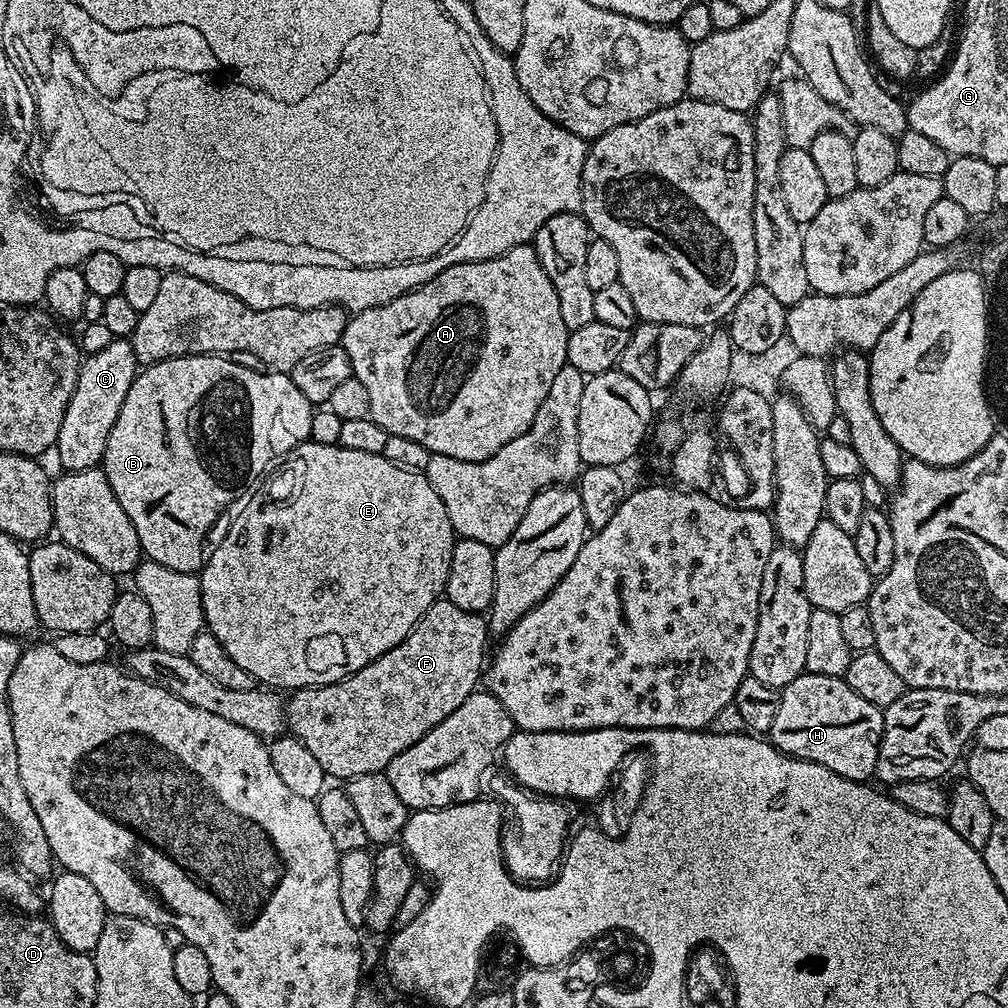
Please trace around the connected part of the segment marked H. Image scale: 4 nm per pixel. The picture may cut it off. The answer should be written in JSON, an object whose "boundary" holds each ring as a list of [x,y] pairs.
{"boundary":[[[805,671],[804,675],[794,678],[794,682],[790,682],[780,692],[778,714],[774,714],[774,722],[768,727],[767,735],[776,749],[788,756],[826,766],[826,770],[834,770],[834,774],[842,774],[842,778],[864,782],[876,771],[883,729],[883,711],[866,702],[866,698],[854,694],[843,678]]]}

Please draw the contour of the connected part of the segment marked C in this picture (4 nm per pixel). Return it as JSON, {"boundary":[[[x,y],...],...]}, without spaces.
{"boundary":[[[114,338],[110,346],[98,350],[98,354],[87,354],[81,359],[78,382],[74,386],[74,394],[70,394],[70,402],[66,406],[66,414],[62,414],[62,426],[58,430],[58,438],[54,445],[54,453],[60,459],[64,472],[90,470],[103,461],[106,442],[110,438],[110,430],[114,430],[114,422],[118,422],[118,414],[122,402],[126,402],[126,394],[130,394],[130,386],[136,381],[138,365],[132,349],[131,339]]]}

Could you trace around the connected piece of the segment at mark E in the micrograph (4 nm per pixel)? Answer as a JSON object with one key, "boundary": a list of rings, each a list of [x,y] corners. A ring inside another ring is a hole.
{"boundary":[[[335,442],[312,443],[299,444],[279,461],[275,470],[263,477],[259,487],[243,501],[244,509],[233,518],[220,545],[207,553],[204,567],[198,573],[207,631],[212,632],[218,642],[222,642],[222,650],[226,650],[226,654],[230,654],[230,658],[234,658],[234,662],[246,670],[246,674],[254,674],[257,685],[268,690],[295,690],[316,688],[319,684],[336,684],[362,670],[362,666],[374,662],[382,654],[394,650],[398,642],[408,637],[422,614],[426,614],[426,610],[430,610],[430,606],[444,596],[446,578],[450,574],[450,558],[458,539],[450,522],[450,514],[446,514],[446,506],[442,506],[442,498],[434,494],[434,486],[430,486],[423,472],[402,470],[382,454],[346,450]]]}

